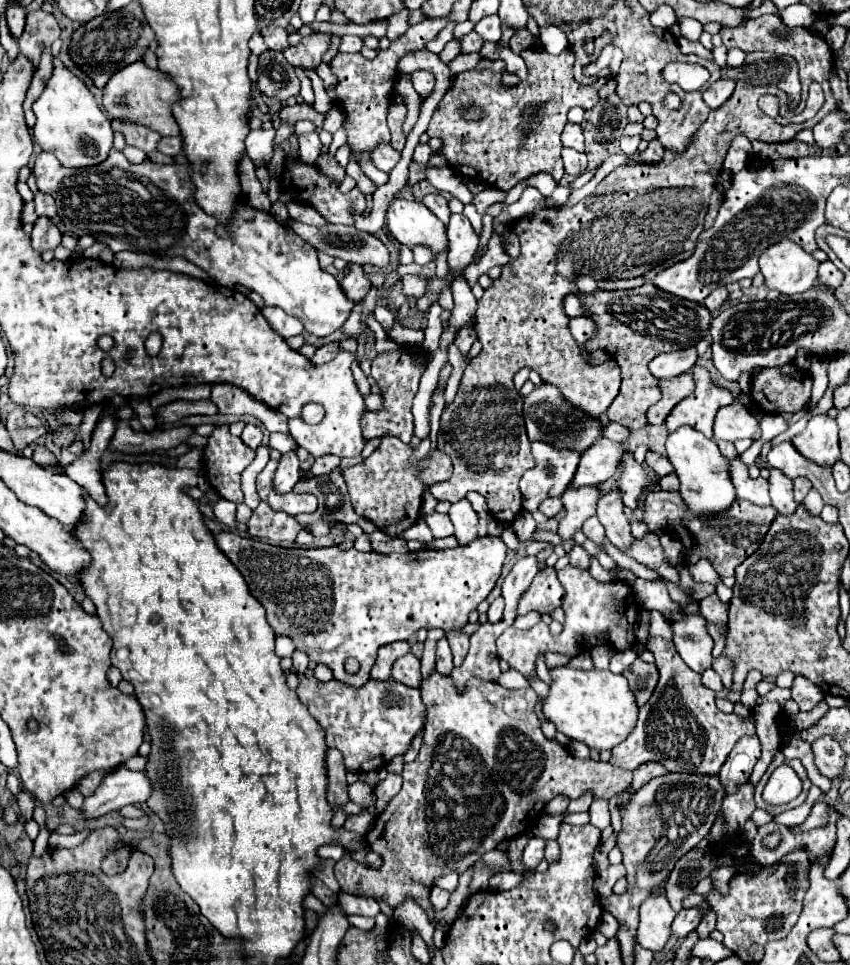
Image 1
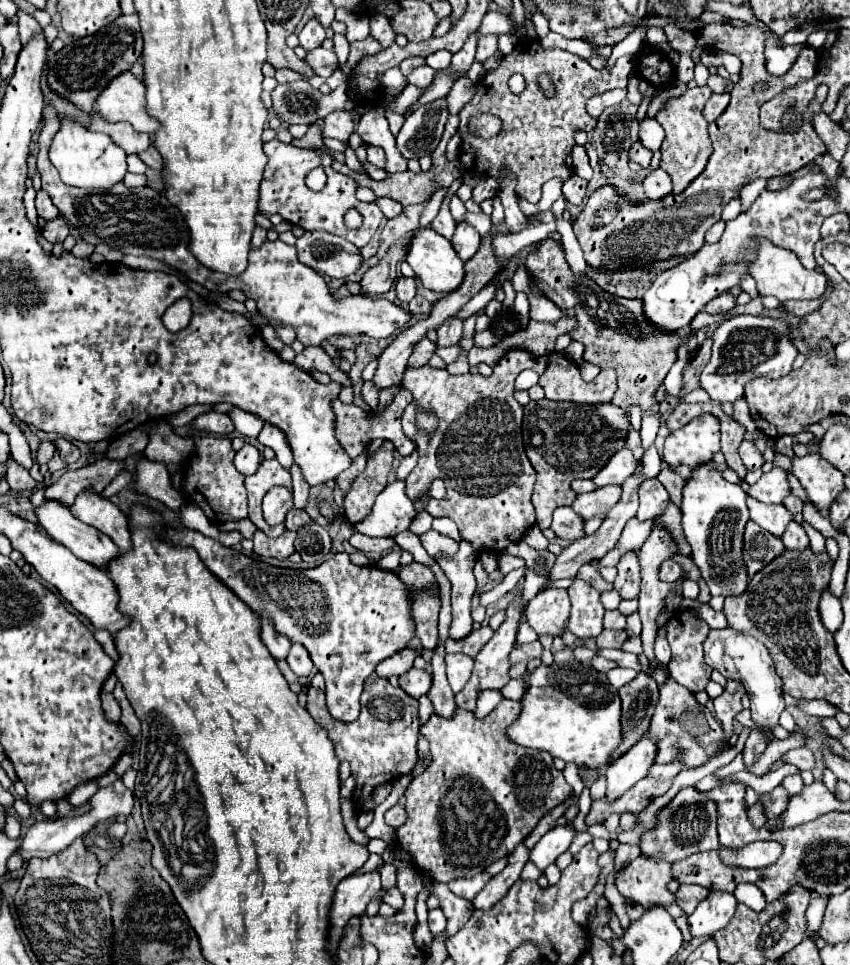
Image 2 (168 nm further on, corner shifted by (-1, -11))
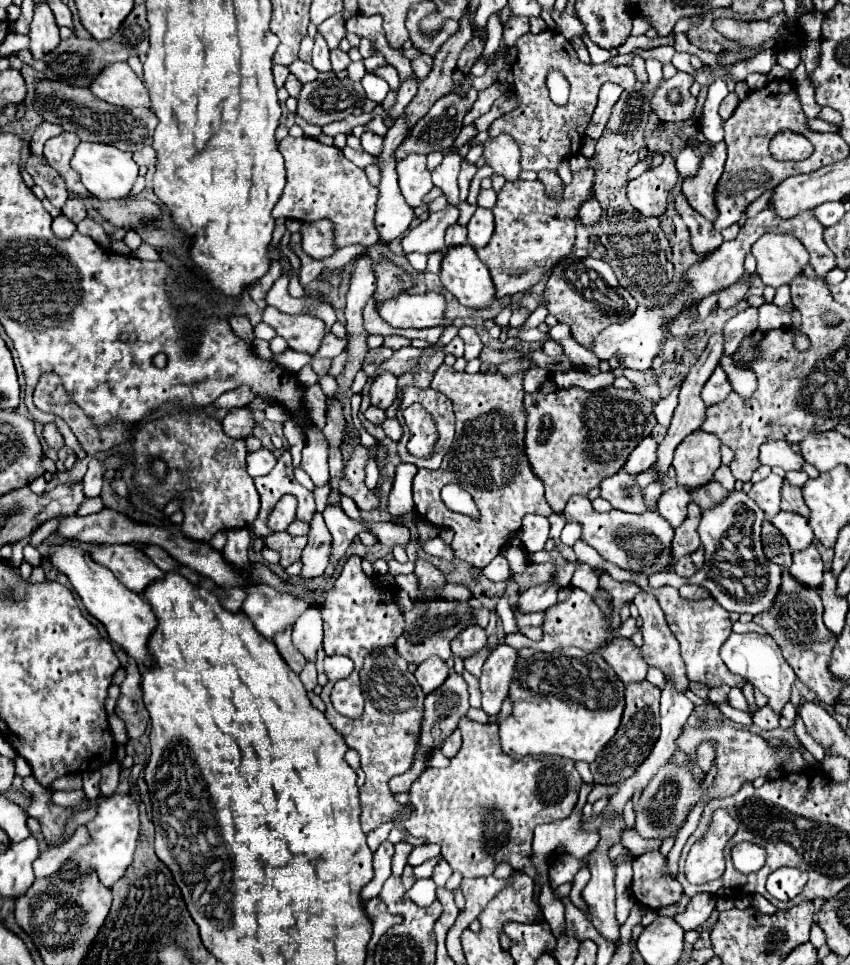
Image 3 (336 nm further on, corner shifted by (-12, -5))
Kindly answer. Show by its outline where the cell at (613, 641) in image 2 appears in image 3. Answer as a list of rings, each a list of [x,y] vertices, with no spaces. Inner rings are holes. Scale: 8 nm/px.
[[[616,638],[600,652],[606,660],[610,660],[612,670],[624,684],[640,682],[646,678],[648,666],[640,660],[638,648],[628,638]]]

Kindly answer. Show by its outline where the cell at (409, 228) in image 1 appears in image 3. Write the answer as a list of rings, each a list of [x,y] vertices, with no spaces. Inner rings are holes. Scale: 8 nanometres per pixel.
[[[468,244],[462,248],[448,248],[444,252],[440,280],[444,288],[466,308],[490,308],[496,300],[496,288],[488,266]]]

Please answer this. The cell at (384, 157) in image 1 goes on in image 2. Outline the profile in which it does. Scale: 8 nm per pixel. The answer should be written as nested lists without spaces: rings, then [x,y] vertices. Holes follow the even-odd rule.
[[[371,146],[371,148],[367,150],[367,160],[369,160],[373,166],[377,166],[377,168],[385,168],[385,162],[387,162],[385,152],[383,152],[381,146]]]

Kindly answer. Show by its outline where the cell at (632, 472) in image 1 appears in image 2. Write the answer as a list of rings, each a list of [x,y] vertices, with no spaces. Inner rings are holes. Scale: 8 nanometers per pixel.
[[[657,478],[653,480],[643,480],[639,486],[639,510],[637,510],[637,520],[651,520],[661,514],[665,504],[669,502],[667,490],[661,486]]]

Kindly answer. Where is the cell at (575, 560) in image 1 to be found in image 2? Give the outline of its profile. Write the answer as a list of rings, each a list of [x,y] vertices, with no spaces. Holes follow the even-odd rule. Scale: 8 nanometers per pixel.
[[[591,564],[581,566],[581,568],[579,568],[577,578],[581,578],[581,580],[589,582],[589,584],[591,584],[593,588],[597,588],[599,592],[605,592],[605,590],[611,590],[611,588],[613,588],[613,584],[607,584],[607,582],[601,578],[601,574],[599,574]]]

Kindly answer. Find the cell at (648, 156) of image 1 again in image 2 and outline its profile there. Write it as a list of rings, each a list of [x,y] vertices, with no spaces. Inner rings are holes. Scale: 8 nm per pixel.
[[[657,168],[657,170],[651,170],[645,176],[643,186],[645,186],[645,196],[647,198],[659,200],[659,198],[663,198],[671,192],[671,178],[661,168]]]

